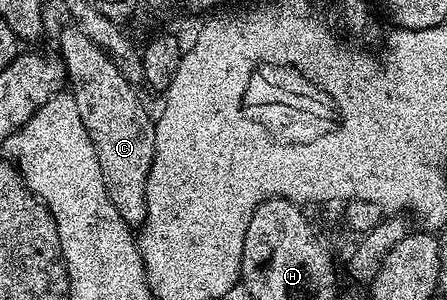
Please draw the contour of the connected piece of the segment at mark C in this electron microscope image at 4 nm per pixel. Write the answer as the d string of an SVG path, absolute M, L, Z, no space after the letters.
M68 27L61 33L59 55L65 63L66 74L81 81L73 98L79 107L79 119L95 143L99 167L103 171L103 187L115 203L115 211L131 227L144 226L147 215L147 179L155 155L154 118L149 118L138 90L119 71L119 67L82 29Z

